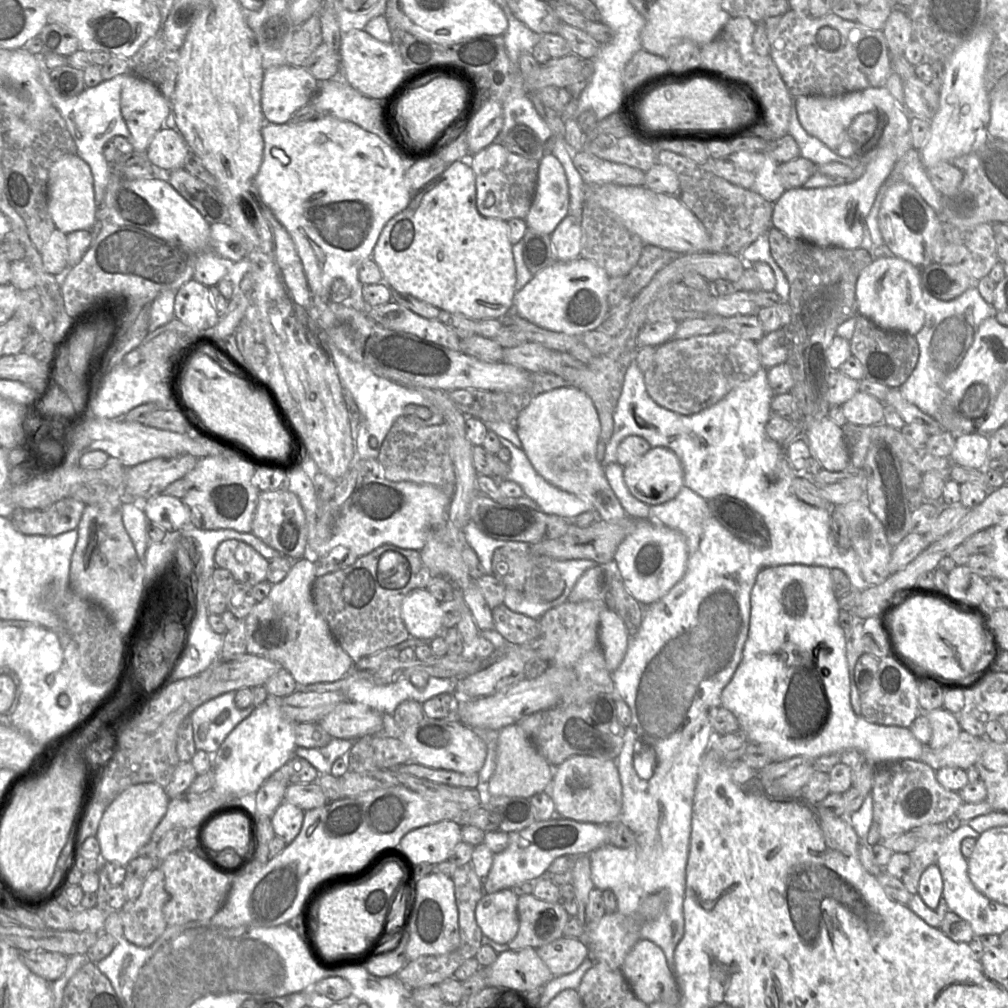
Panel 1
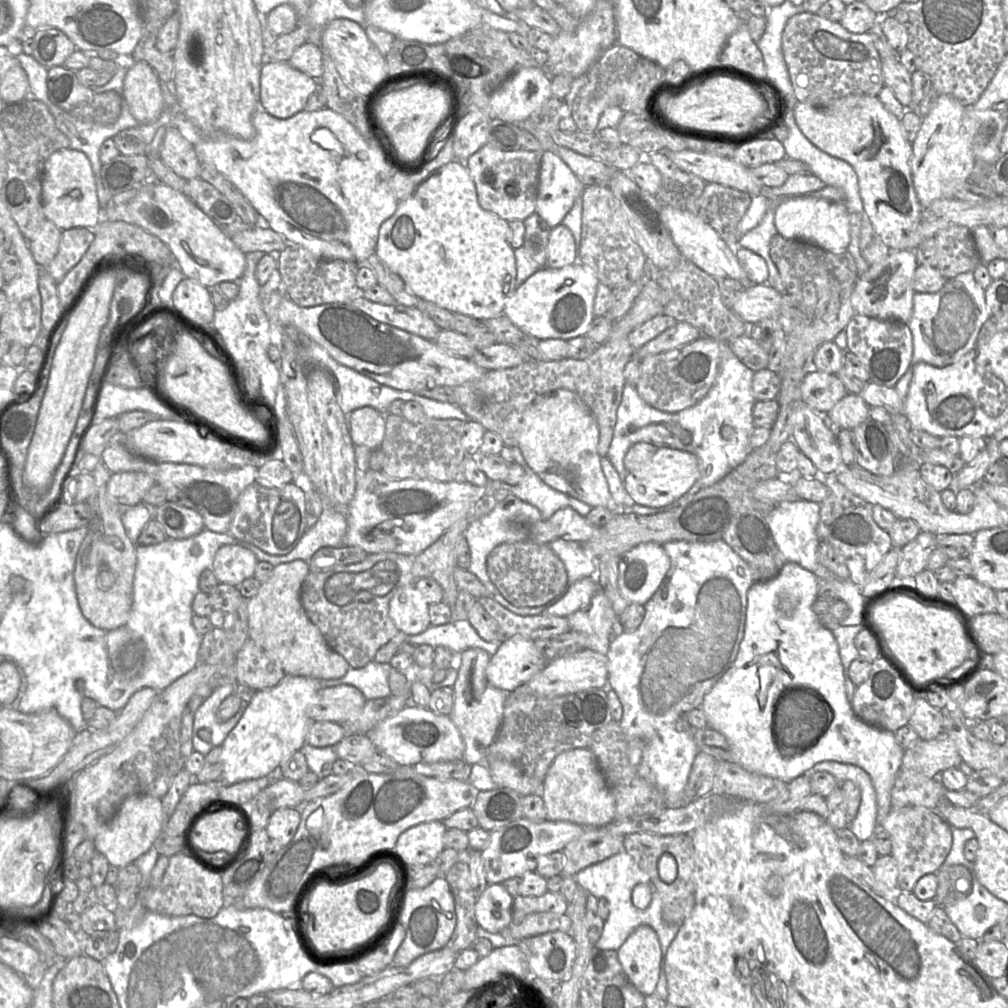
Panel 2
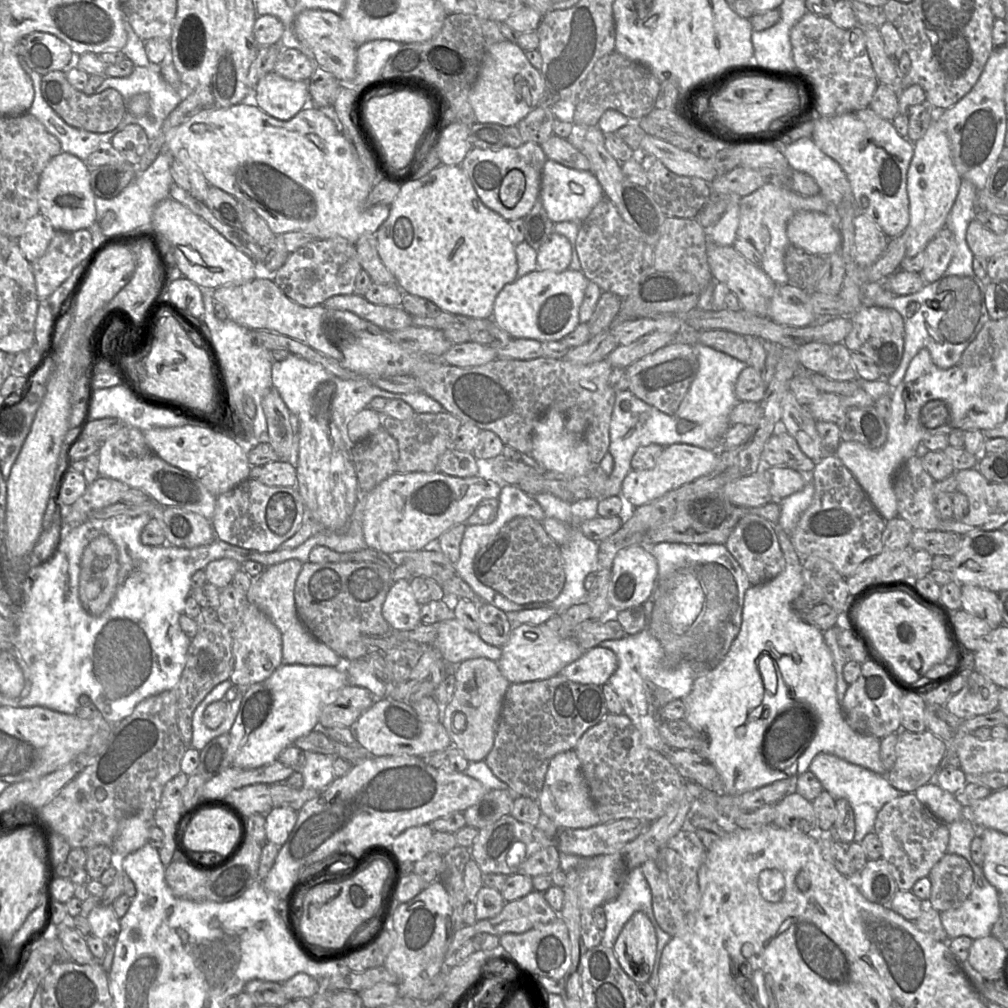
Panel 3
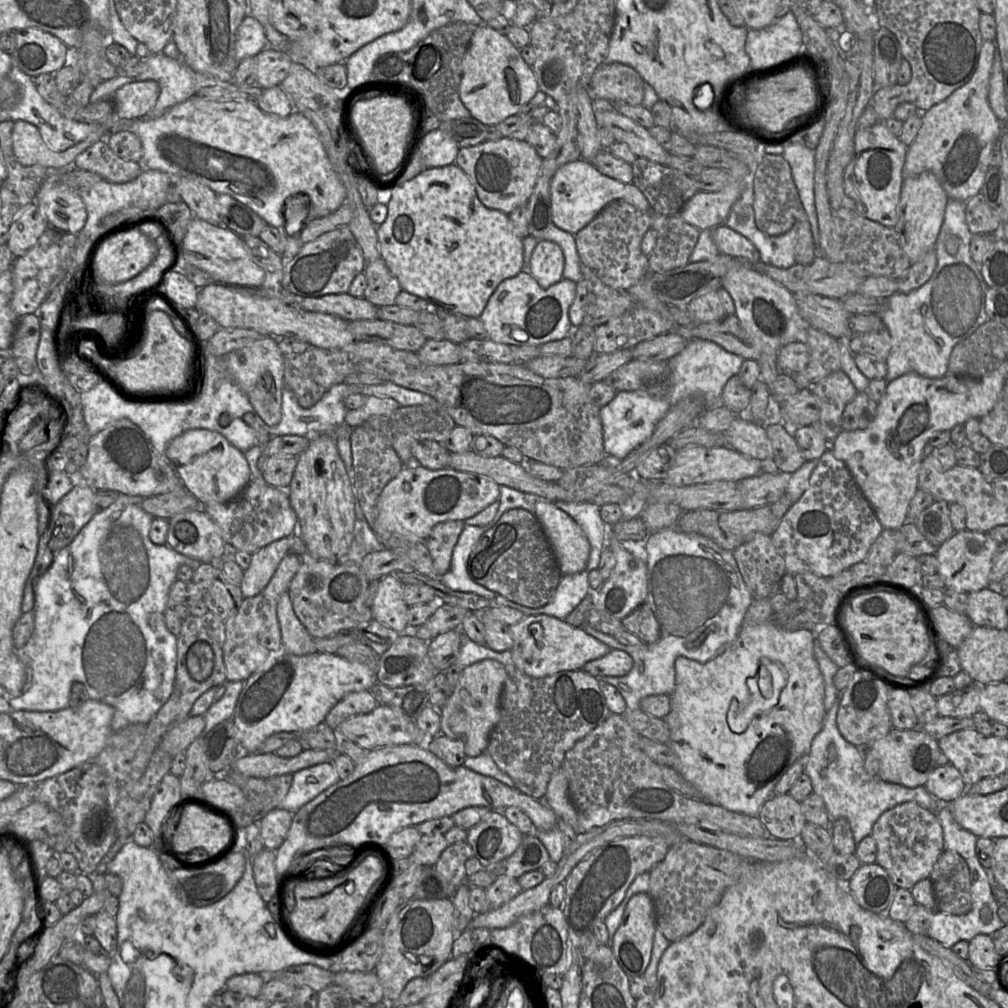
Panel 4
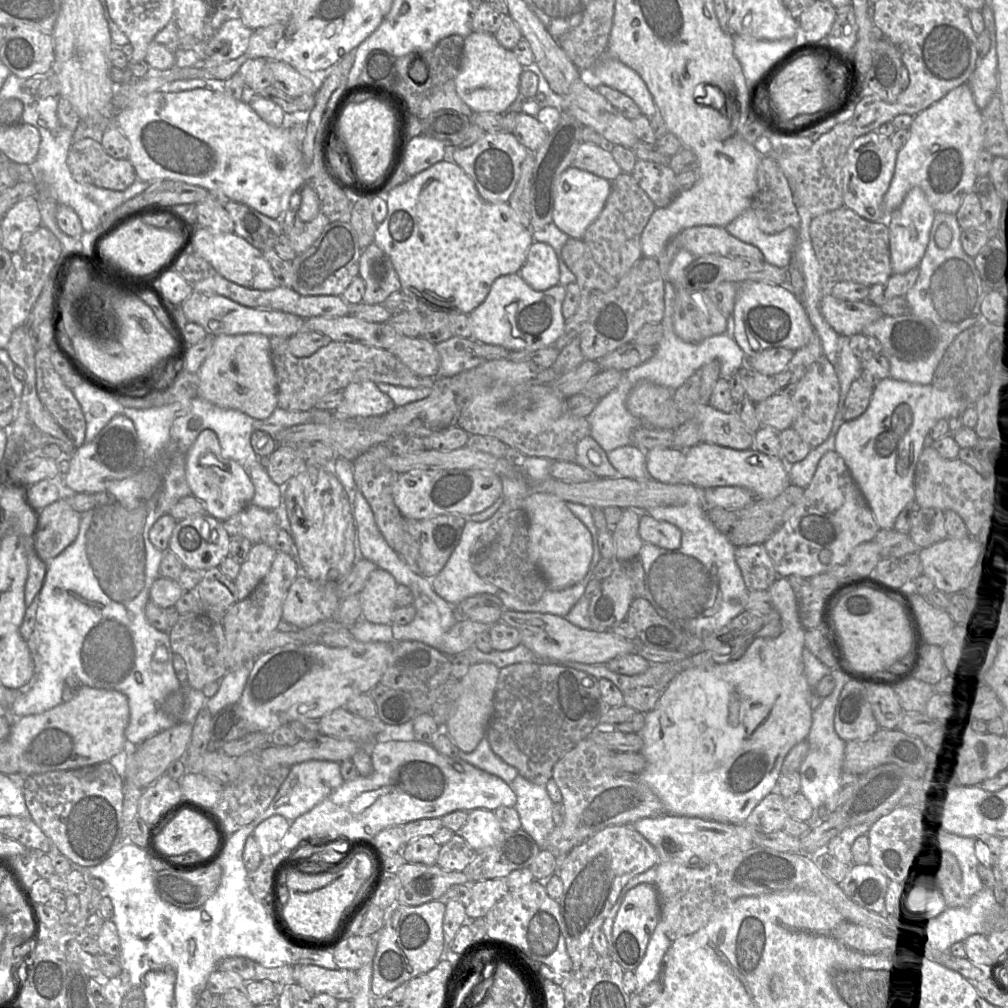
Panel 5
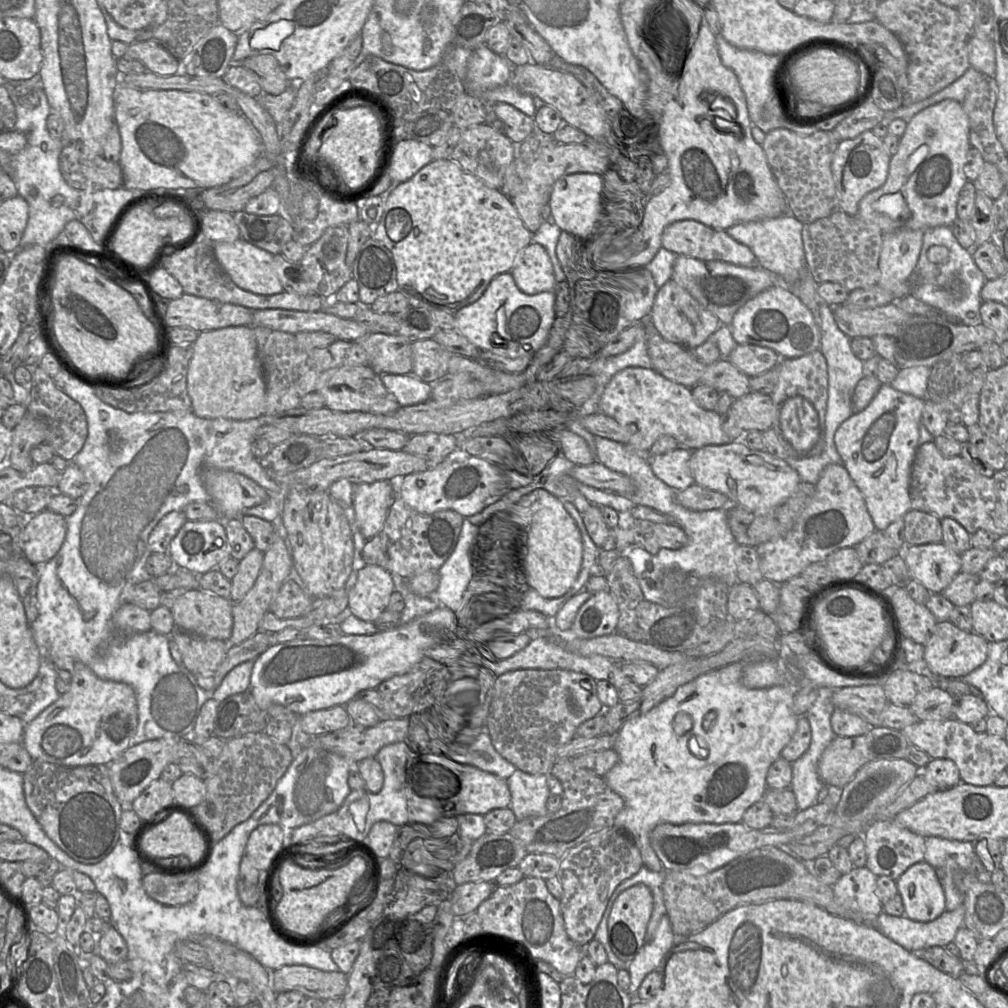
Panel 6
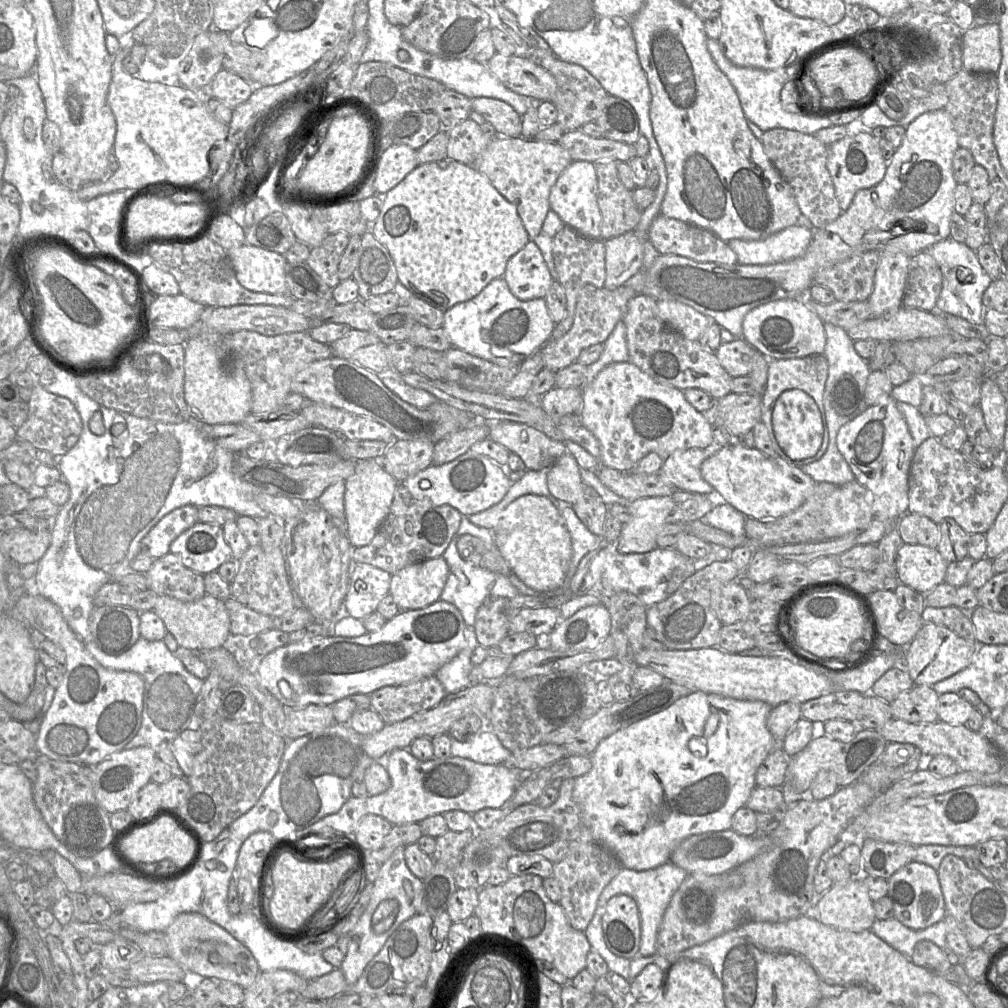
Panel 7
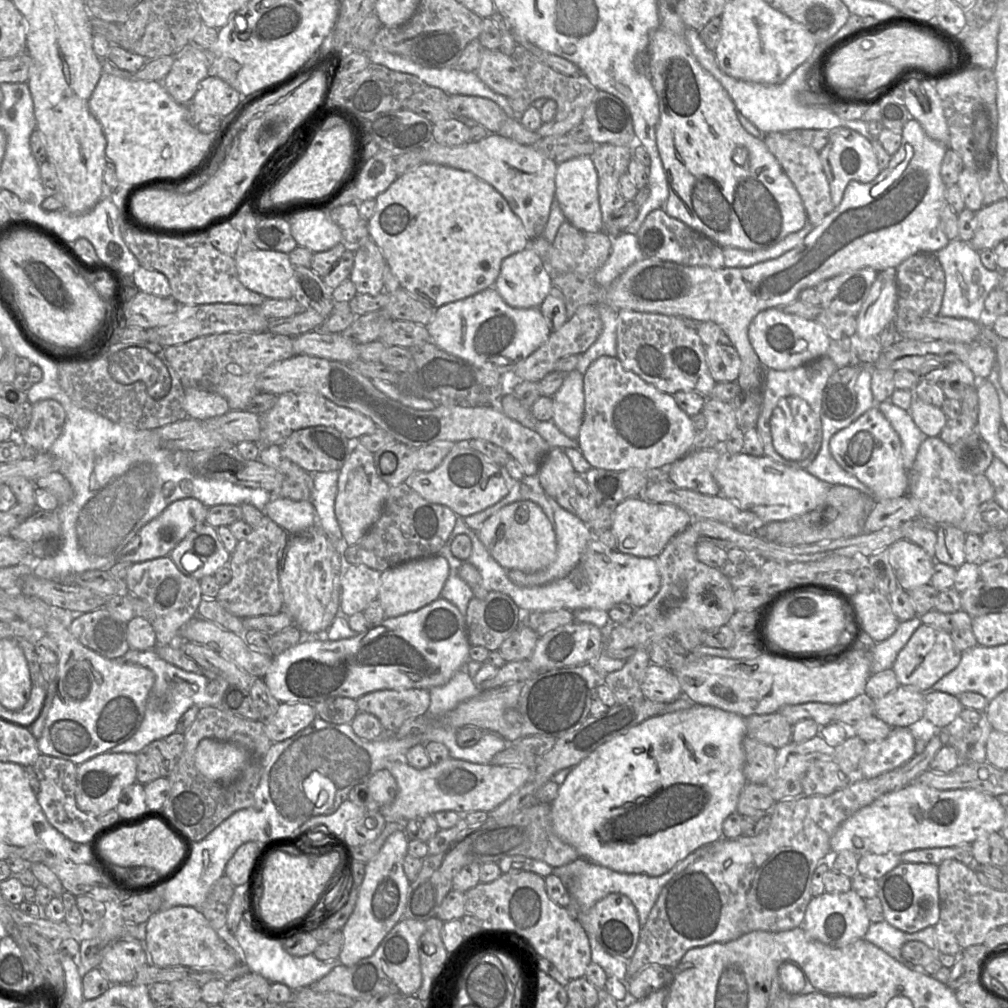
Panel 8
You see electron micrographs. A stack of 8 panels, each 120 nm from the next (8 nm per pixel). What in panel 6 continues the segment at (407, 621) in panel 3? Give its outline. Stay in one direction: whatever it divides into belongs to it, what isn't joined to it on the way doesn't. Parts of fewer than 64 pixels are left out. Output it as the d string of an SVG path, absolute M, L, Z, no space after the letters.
M365 565L356 572L356 582L348 591L349 613L374 622L386 610L394 590L390 572L377 565Z

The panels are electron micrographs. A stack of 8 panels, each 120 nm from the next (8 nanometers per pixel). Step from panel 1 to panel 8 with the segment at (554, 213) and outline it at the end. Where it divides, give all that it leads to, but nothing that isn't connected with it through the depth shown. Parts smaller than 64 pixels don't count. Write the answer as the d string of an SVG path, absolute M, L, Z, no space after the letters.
M579 156L558 164L555 176L555 199L558 201L566 221L575 228L588 233L602 231L598 174L591 156Z

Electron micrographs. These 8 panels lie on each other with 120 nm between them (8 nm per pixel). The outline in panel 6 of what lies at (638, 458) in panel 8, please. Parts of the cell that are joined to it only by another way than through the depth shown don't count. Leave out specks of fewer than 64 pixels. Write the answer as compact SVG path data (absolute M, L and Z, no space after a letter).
M633 367L617 376L604 397L601 413L621 425L637 425L637 432L631 436L628 446L641 454L646 454L664 436L674 437L680 447L689 450L732 442L722 429L720 414L700 407L691 388L664 378L652 368Z

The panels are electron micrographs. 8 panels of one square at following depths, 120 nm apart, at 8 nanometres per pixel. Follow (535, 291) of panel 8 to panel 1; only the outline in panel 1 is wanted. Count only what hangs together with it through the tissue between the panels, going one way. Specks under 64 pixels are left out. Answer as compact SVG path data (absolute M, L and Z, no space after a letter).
M568 214L550 235L555 261L569 262L580 257L582 228L578 219Z

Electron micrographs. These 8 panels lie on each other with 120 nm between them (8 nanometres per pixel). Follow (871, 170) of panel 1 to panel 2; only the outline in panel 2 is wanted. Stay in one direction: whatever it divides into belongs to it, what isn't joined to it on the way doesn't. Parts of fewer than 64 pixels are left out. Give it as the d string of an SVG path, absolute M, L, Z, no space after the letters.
M810 195L781 199L775 204L774 222L782 237L815 244L826 251L842 253L850 244L850 212L845 202L831 202Z

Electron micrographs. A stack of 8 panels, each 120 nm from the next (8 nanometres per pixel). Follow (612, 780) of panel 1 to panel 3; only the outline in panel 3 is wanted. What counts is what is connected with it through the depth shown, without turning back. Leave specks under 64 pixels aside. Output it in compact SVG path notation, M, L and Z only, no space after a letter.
M574 749L558 753L551 759L537 802L541 812L558 828L589 828L600 824L596 805L590 796Z

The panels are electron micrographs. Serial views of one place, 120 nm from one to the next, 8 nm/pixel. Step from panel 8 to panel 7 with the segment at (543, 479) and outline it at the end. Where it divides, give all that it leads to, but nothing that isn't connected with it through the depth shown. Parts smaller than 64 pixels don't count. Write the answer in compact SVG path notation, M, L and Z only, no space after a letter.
M568 452L554 462L547 472L547 486L558 500L572 506L582 494L580 467Z

